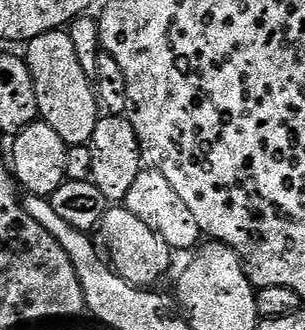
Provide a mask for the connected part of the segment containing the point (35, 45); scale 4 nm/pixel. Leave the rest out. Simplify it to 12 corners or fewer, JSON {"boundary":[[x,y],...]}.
{"boundary":[[66,30],[26,44],[39,119],[86,147],[101,118]]}

